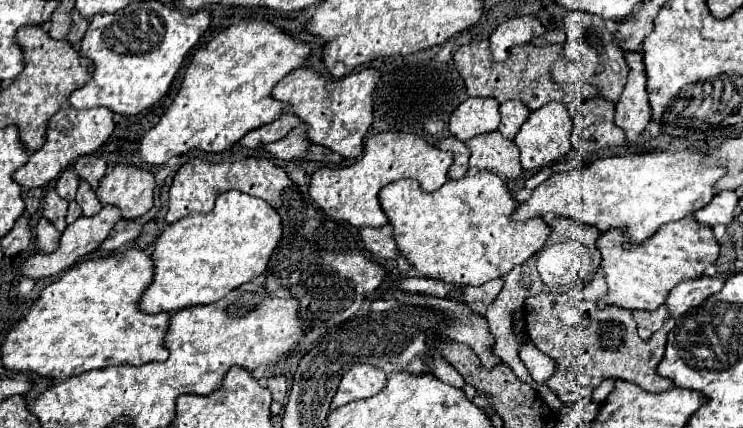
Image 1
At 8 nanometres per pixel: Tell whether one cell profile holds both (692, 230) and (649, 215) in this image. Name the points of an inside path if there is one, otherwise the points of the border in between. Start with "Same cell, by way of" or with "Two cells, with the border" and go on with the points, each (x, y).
Two cells, with the border (609, 230), (620, 230), (620, 233), (624, 236), (624, 241), (637, 245), (653, 236), (661, 226), (694, 214)

